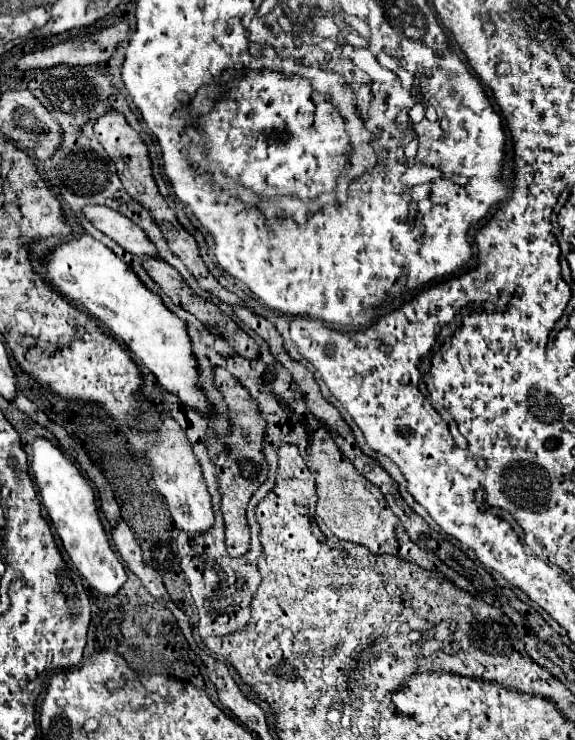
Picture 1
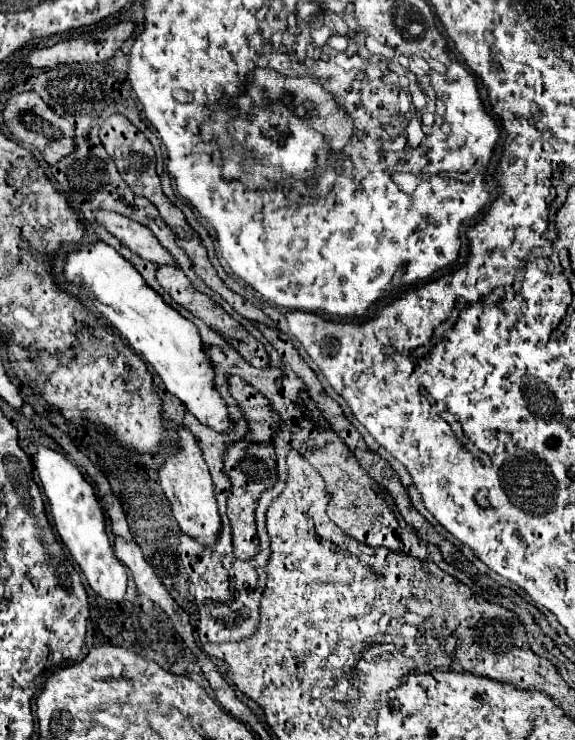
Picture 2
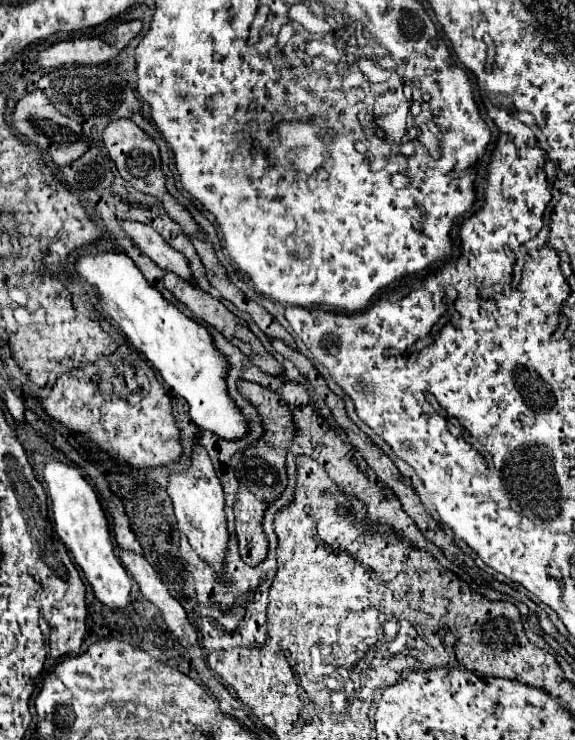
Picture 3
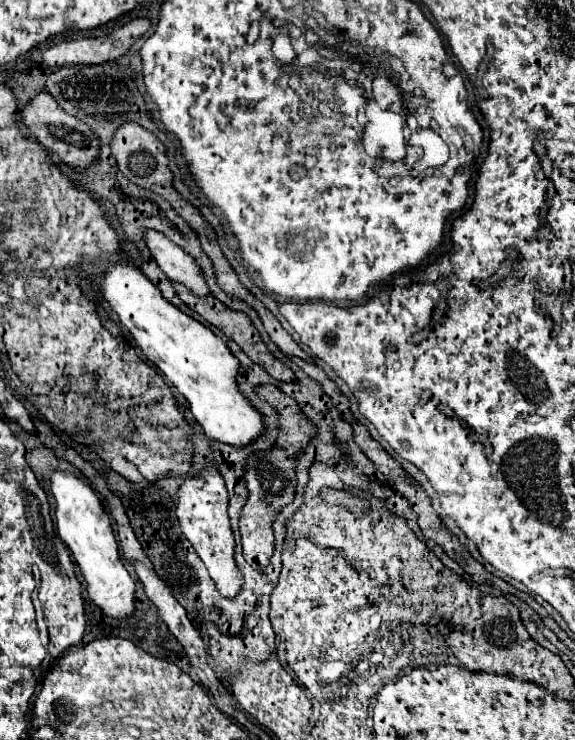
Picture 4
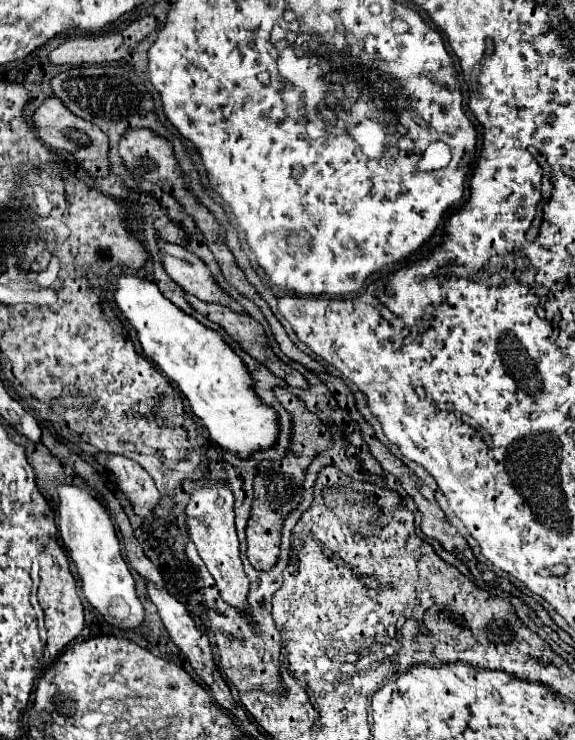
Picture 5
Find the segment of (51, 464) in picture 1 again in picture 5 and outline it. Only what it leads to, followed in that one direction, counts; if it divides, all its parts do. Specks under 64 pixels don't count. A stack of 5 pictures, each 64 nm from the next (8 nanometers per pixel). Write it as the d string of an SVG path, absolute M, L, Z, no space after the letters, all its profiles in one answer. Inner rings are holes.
M60 482L56 486L58 492L58 524L60 524L60 536L64 540L64 546L72 558L72 562L78 568L78 576L82 580L82 590L86 600L106 618L106 622L118 626L118 628L136 628L144 618L144 608L136 596L134 590L134 578L128 570L128 564L122 558L120 542L116 538L114 524L104 510L104 506L86 490L68 482ZM112 598L124 598L124 602L130 606L130 616L120 620L114 618L108 612L108 606Z

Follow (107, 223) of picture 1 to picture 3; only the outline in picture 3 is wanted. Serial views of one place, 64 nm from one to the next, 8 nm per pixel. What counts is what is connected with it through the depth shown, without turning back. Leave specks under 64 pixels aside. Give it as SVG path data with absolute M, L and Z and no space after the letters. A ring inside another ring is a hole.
M120 220L120 228L142 250L142 254L154 260L162 270L170 270L178 274L180 278L190 280L190 268L188 268L186 258L174 248L170 248L152 226L130 222L130 220Z

